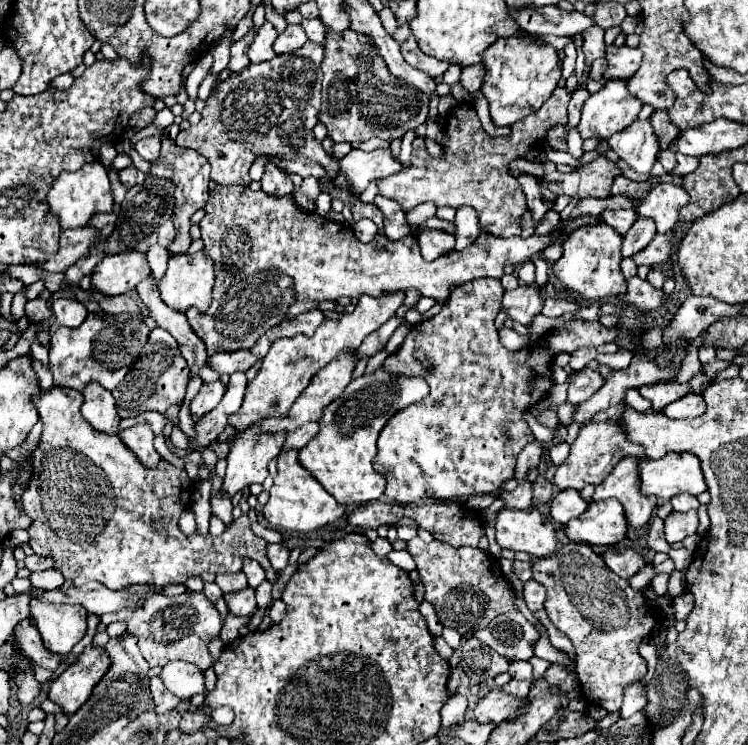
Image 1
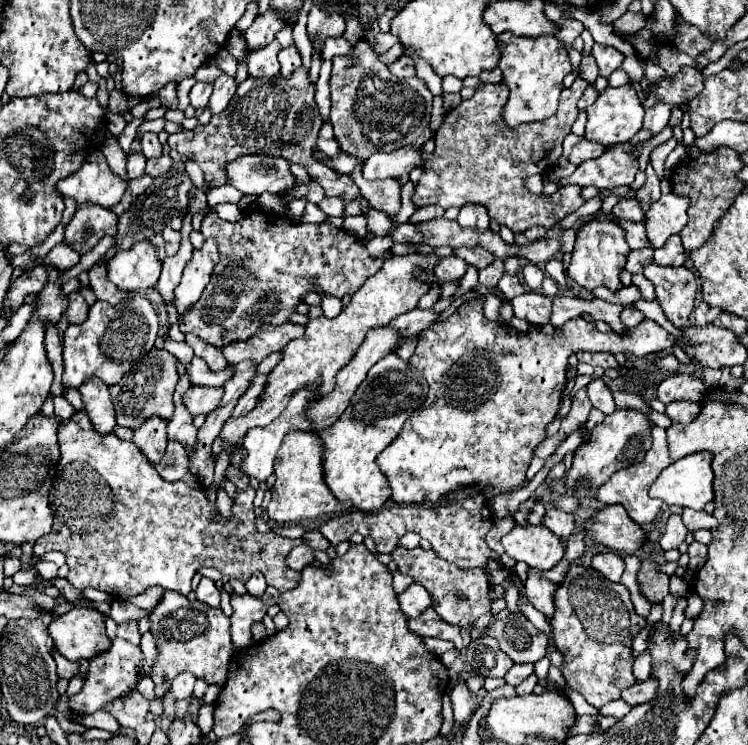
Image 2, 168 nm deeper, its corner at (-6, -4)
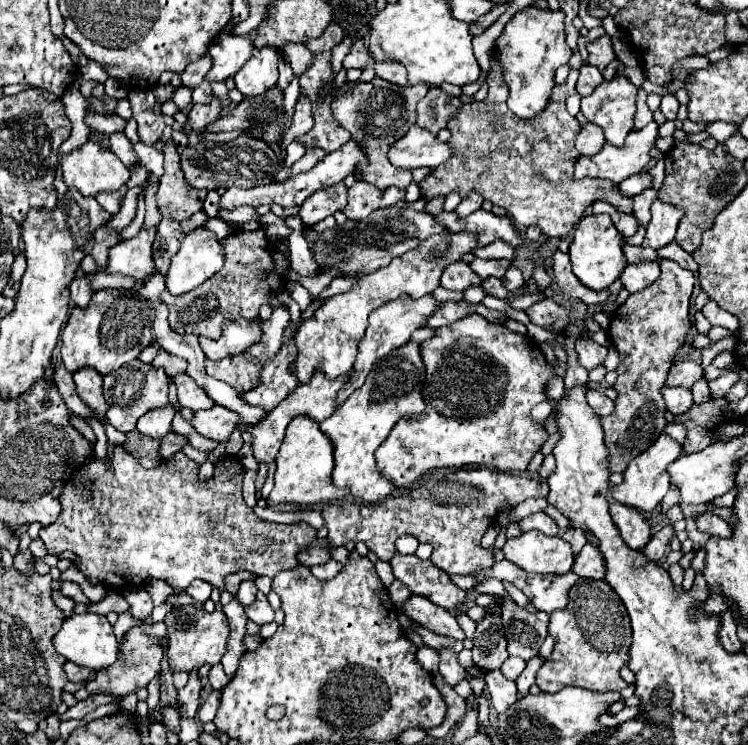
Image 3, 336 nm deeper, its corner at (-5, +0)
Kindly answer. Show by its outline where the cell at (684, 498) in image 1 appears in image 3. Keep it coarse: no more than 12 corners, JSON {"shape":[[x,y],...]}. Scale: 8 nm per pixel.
{"shape":[[715,513],[695,515],[699,531],[709,535],[731,535],[727,521]]}

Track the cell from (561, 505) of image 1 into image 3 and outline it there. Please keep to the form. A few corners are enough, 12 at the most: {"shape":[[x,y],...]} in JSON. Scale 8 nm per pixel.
{"shape":[[543,511],[521,521],[523,531],[559,535],[559,525]]}

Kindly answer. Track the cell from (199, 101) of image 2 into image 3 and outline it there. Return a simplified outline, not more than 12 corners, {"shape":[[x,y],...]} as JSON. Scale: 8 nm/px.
{"shape":[[189,87],[175,89],[173,101],[183,111],[191,105]]}

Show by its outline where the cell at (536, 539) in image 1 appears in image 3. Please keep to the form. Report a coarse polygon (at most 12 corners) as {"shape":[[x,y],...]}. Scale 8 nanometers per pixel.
{"shape":[[539,531],[507,539],[505,559],[527,573],[561,575],[569,543]]}

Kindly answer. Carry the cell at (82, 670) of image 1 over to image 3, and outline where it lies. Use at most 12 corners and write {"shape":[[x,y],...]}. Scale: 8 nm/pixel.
{"shape":[[127,631],[119,659],[85,683],[89,695],[135,693],[159,673],[165,641]]}

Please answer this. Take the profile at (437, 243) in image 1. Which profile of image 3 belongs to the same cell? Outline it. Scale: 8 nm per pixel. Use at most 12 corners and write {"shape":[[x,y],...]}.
{"shape":[[465,261],[447,265],[441,275],[445,289],[463,291],[479,285],[479,277]]}

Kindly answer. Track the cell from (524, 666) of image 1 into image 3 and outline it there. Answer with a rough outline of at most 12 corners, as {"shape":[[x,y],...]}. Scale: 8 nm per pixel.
{"shape":[[509,657],[501,665],[501,673],[507,679],[517,679],[525,661],[519,657]]}

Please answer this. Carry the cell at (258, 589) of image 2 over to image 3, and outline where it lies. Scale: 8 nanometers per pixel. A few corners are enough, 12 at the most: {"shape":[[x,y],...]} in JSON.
{"shape":[[243,581],[237,599],[251,605],[257,595],[253,581]]}

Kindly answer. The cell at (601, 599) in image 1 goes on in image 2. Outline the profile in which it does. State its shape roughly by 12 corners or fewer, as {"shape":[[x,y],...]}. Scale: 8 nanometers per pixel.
{"shape":[[572,563],[552,615],[566,685],[590,705],[634,685],[646,627],[622,583]]}

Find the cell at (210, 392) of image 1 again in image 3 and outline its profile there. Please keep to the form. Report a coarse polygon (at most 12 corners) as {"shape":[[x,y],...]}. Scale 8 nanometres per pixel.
{"shape":[[187,373],[175,375],[181,407],[201,411],[215,405]]}

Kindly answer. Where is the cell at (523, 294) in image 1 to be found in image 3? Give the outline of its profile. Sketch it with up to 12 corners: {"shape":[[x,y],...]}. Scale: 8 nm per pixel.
{"shape":[[553,299],[533,303],[525,313],[547,327],[569,325],[567,309]]}

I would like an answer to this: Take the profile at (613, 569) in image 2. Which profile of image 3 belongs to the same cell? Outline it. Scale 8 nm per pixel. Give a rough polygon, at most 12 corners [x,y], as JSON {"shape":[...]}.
{"shape":[[587,543],[575,557],[579,577],[603,579],[607,565],[601,549]]}

